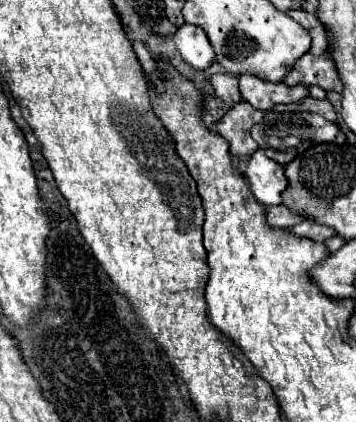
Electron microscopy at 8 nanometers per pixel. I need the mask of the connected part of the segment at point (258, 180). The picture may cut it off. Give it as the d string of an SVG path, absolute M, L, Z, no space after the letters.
M257 149L247 165L247 181L255 199L263 205L281 205L281 191L287 187L285 169Z

